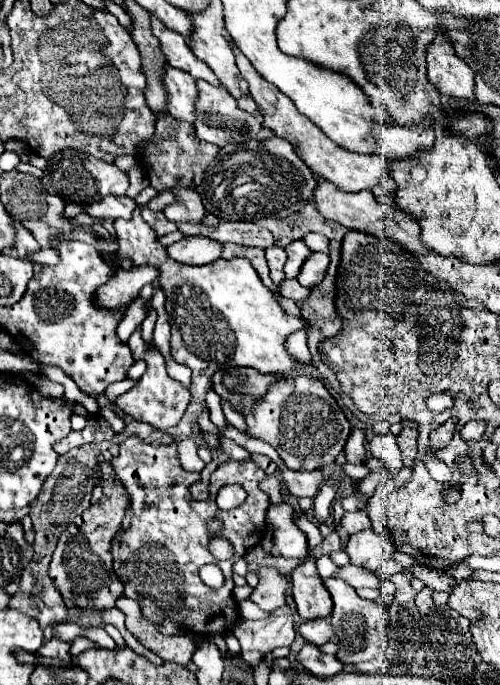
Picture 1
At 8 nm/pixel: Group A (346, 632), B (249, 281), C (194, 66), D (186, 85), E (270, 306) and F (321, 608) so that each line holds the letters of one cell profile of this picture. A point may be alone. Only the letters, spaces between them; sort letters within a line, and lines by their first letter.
A
B E
C
D
F

